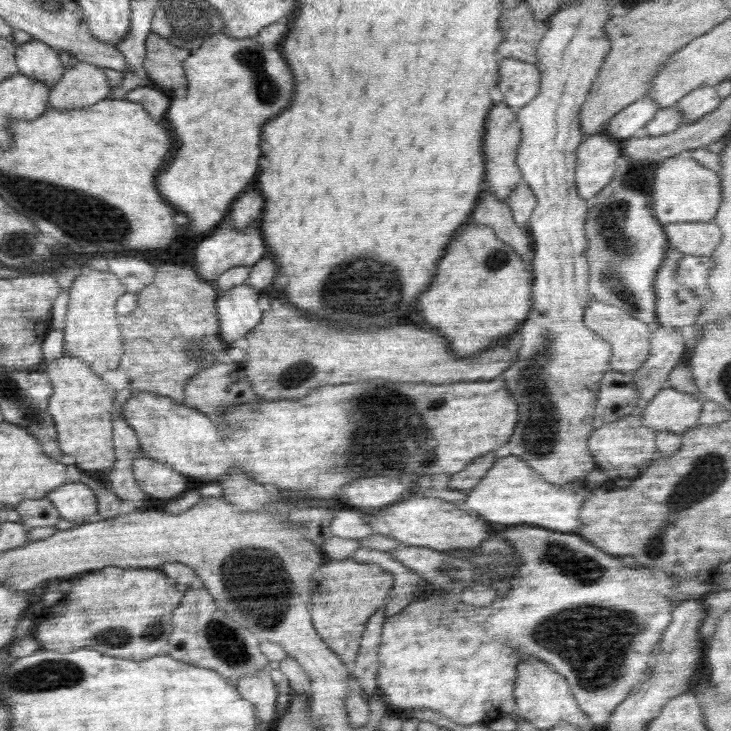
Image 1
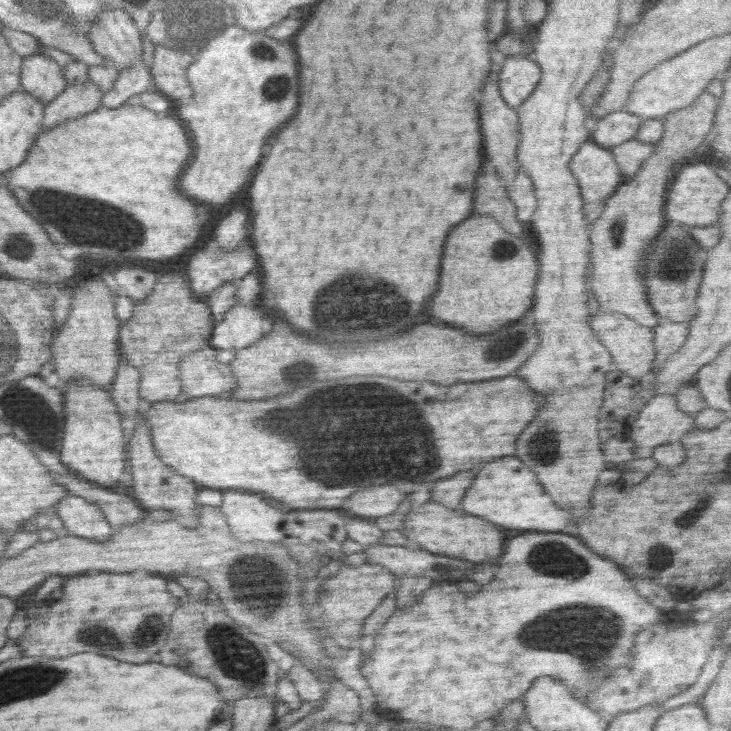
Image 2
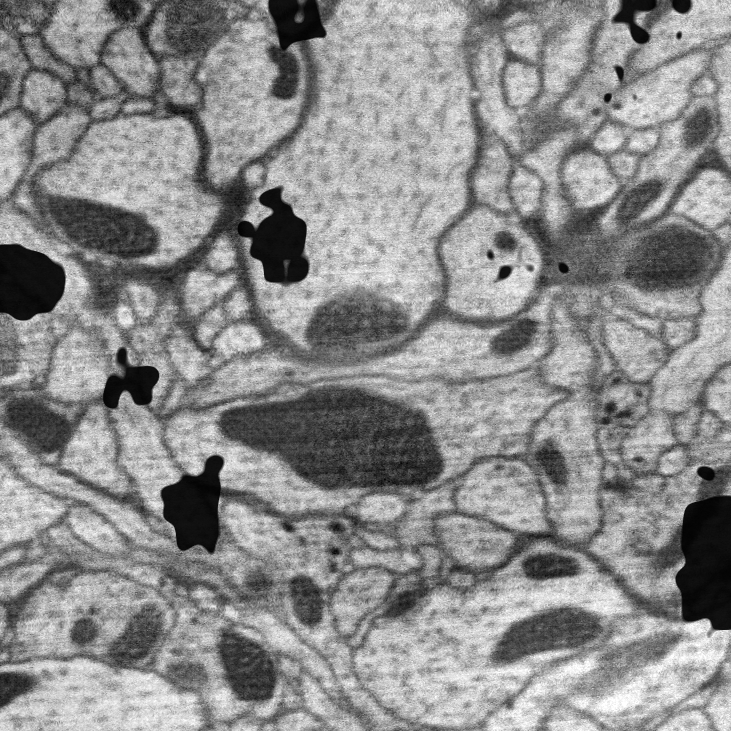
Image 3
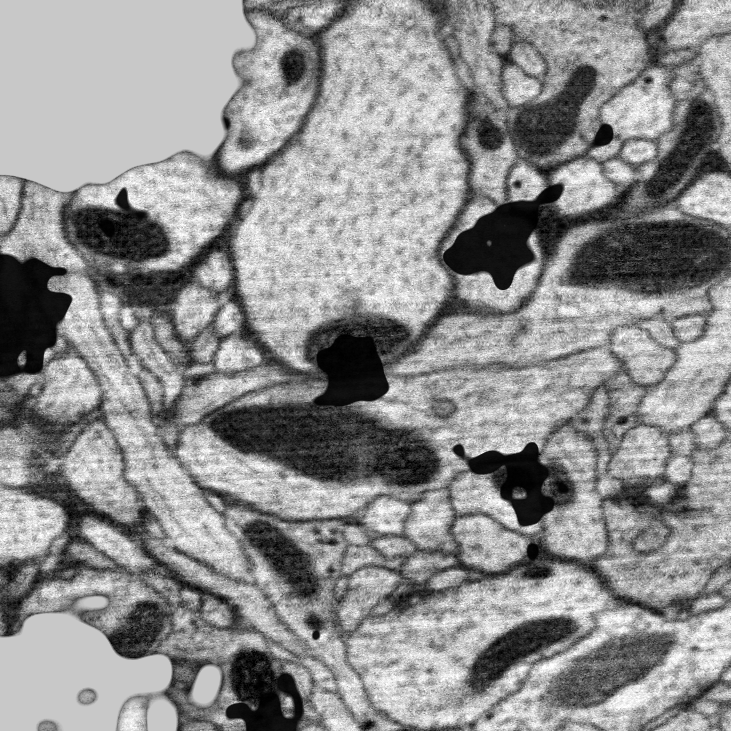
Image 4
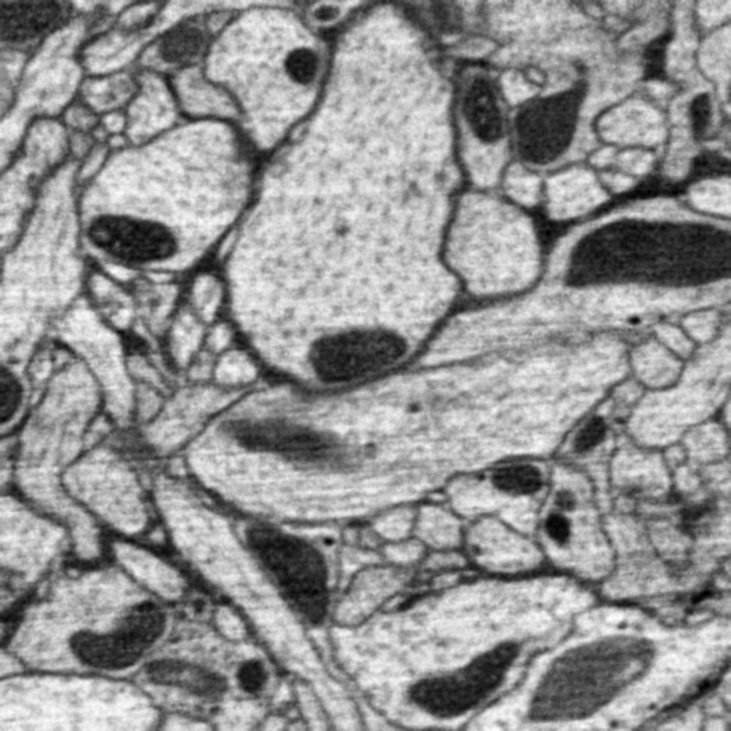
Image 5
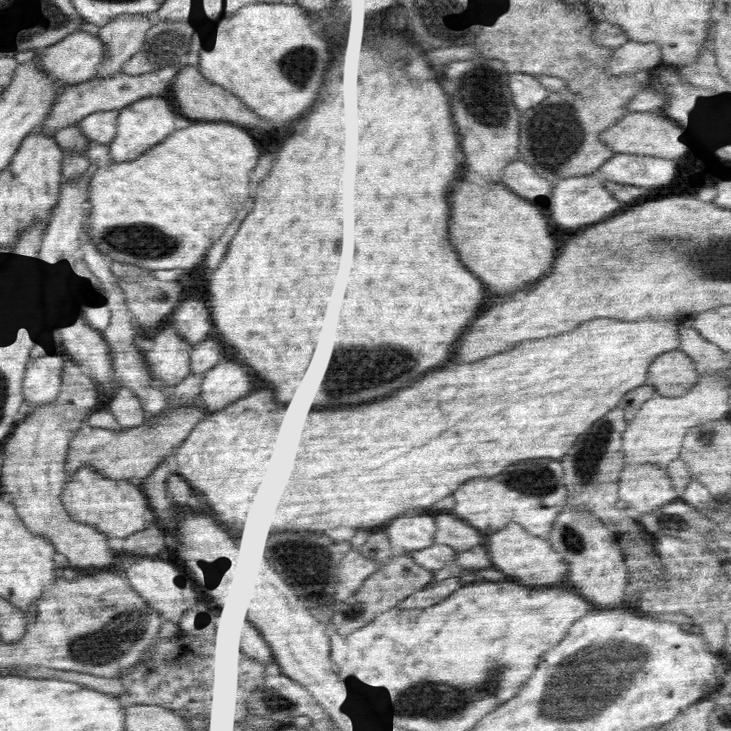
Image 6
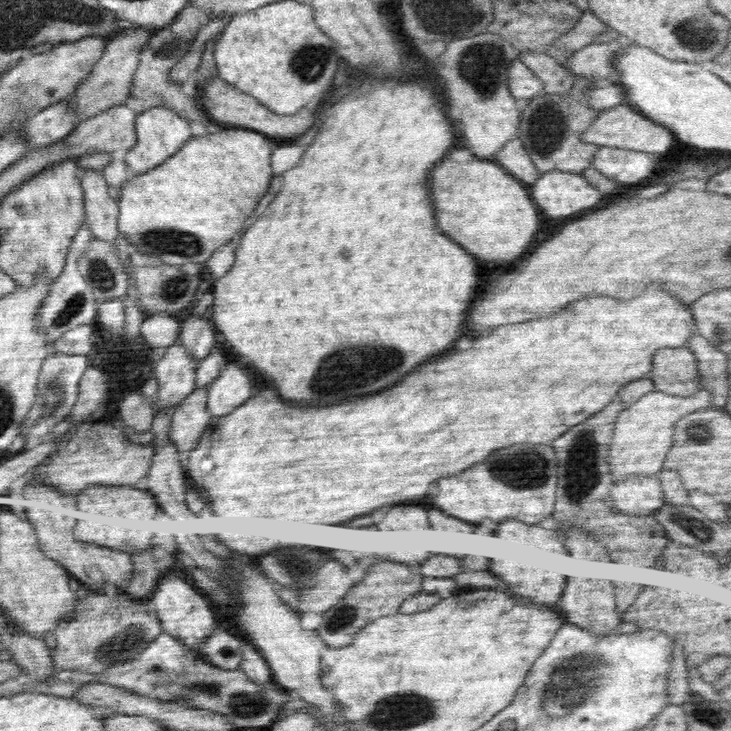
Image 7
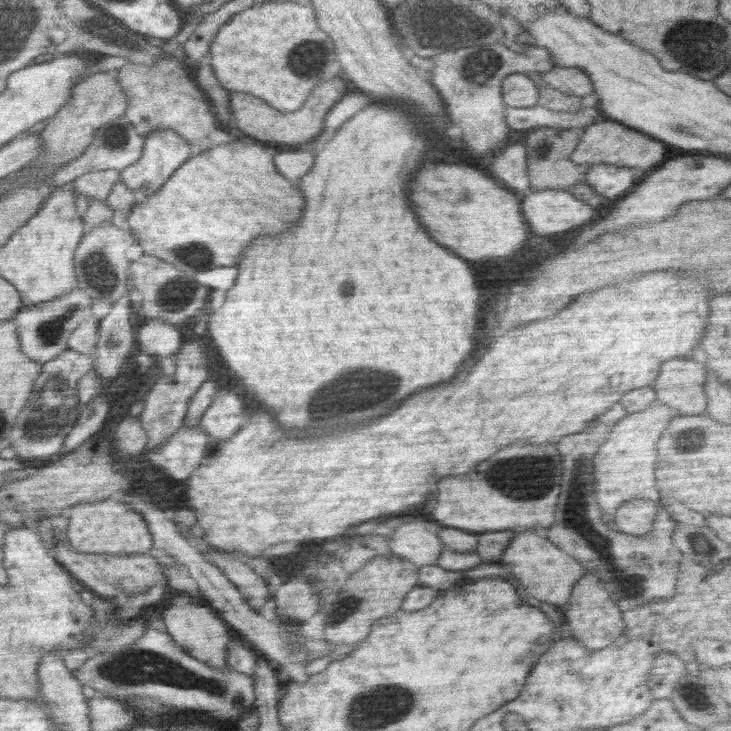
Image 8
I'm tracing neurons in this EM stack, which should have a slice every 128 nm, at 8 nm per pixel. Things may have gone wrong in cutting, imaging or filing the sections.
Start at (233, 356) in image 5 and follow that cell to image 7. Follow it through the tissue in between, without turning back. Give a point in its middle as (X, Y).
(233, 388)

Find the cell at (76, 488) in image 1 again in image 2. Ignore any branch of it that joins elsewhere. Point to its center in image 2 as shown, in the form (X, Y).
(83, 519)

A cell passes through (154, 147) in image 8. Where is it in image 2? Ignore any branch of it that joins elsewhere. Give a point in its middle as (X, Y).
(115, 37)

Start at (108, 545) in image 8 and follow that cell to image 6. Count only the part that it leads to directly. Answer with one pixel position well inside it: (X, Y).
(116, 508)

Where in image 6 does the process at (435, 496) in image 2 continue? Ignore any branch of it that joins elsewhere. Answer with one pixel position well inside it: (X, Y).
(452, 531)

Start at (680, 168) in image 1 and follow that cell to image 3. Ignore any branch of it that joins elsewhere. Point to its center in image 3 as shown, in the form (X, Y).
(709, 196)

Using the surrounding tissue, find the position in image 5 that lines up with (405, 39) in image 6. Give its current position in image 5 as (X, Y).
(403, 39)

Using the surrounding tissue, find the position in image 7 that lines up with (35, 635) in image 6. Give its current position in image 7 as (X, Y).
(44, 643)

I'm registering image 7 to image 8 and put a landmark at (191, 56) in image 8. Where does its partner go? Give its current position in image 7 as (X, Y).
(192, 53)

